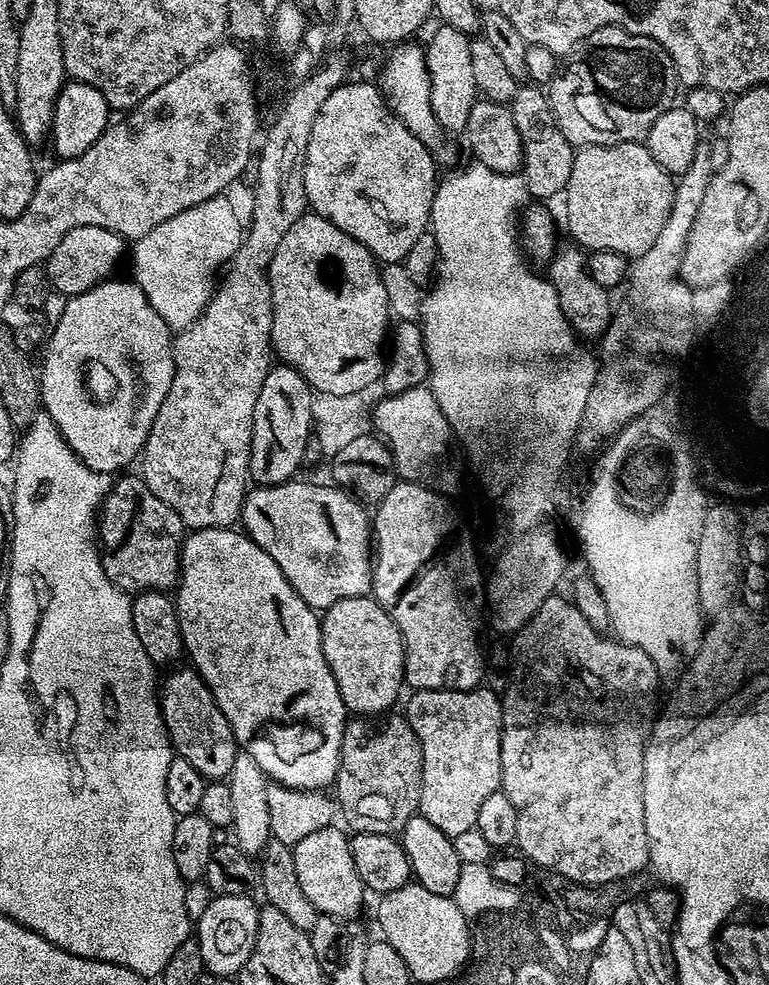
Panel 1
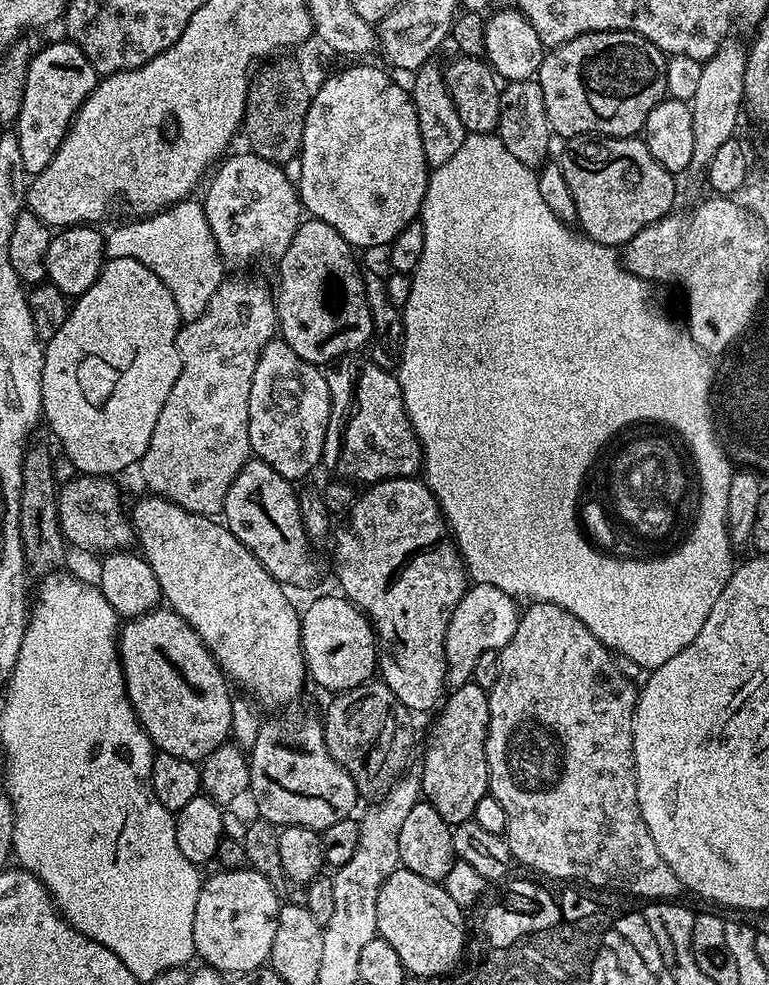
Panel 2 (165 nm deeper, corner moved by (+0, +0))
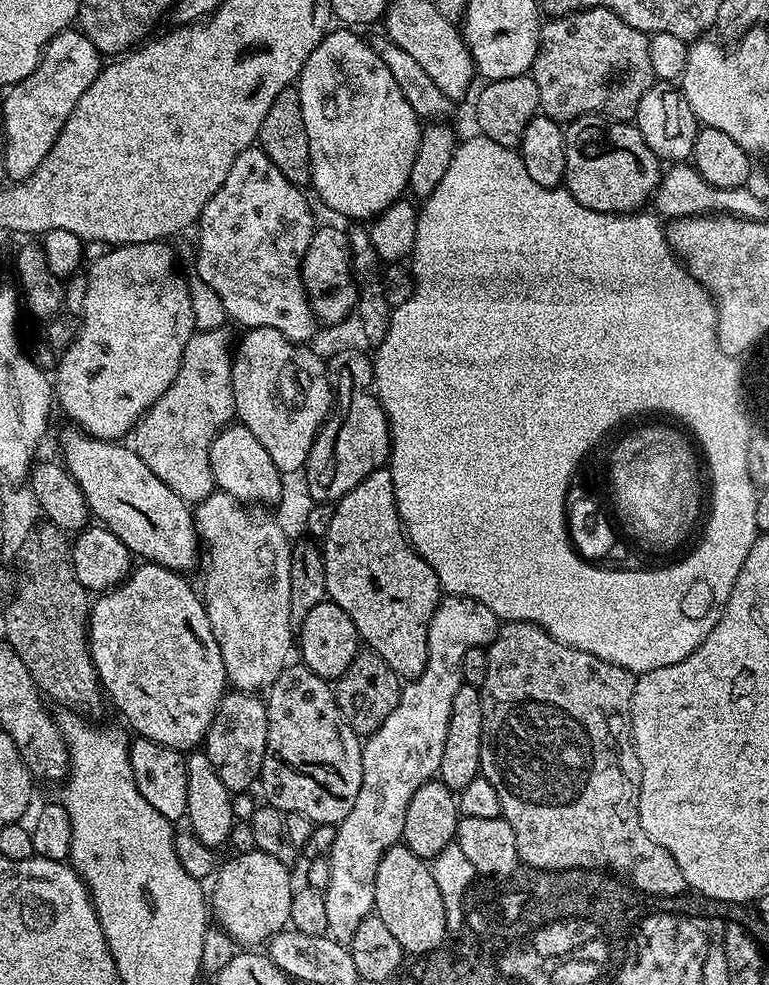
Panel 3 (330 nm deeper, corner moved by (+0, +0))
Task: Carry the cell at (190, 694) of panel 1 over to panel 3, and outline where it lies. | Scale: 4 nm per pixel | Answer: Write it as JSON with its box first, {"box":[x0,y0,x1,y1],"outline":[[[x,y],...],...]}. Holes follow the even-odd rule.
{"box":[86,562,228,753],"outline":[[[140,562],[129,572],[127,580],[115,588],[97,595],[91,605],[86,625],[88,647],[92,653],[92,664],[96,668],[96,675],[103,691],[112,699],[112,704],[124,715],[123,723],[136,736],[150,738],[150,742],[158,742],[162,746],[170,746],[176,752],[187,753],[189,750],[196,750],[204,743],[204,735],[208,733],[208,727],[212,725],[214,714],[220,708],[220,699],[223,698],[228,684],[226,666],[222,662],[222,650],[218,650],[218,642],[214,638],[214,630],[210,626],[208,609],[205,608],[203,599],[187,584],[185,577],[179,572],[172,572],[169,568],[163,568],[160,564],[149,564]]]}

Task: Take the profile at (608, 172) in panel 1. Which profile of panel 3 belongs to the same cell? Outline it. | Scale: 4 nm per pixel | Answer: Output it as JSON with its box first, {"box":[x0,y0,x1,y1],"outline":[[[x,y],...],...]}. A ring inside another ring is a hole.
{"box":[563,116,662,214],"outline":[[[579,116],[577,120],[567,121],[564,128],[564,145],[566,146],[566,170],[564,171],[563,187],[573,198],[582,206],[586,206],[590,210],[598,210],[599,212],[615,212],[617,214],[632,214],[637,210],[645,207],[644,203],[653,199],[657,186],[660,184],[662,175],[662,161],[659,156],[655,156],[646,146],[646,142],[642,138],[642,134],[632,122],[598,122],[594,116]]]}

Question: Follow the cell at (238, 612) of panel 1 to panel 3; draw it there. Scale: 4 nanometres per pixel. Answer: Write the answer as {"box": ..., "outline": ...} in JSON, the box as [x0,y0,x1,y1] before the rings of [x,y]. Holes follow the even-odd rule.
{"box":[60,426,202,574],"outline":[[[68,426],[60,448],[64,451],[62,463],[74,482],[78,482],[89,513],[95,519],[97,516],[100,519],[97,521],[111,530],[132,551],[133,557],[160,564],[172,572],[188,574],[196,559],[202,556],[202,541],[189,501],[174,494],[127,443],[95,440],[87,432]]]}

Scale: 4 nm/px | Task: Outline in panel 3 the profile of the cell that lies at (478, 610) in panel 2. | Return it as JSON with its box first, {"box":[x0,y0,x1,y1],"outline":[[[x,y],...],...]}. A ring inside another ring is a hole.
{"box":[324,595,502,942],"outline":[[[445,595],[439,606],[434,610],[434,618],[430,618],[428,631],[428,657],[421,676],[409,680],[400,689],[398,706],[378,726],[378,730],[369,732],[363,741],[362,754],[362,786],[358,790],[358,798],[354,802],[354,810],[346,814],[346,818],[336,829],[334,846],[327,857],[330,862],[330,886],[324,894],[326,902],[326,922],[332,939],[341,942],[351,941],[354,930],[367,916],[373,915],[374,878],[378,870],[378,862],[382,862],[382,854],[394,844],[401,843],[406,826],[406,809],[410,806],[410,798],[423,784],[428,783],[439,773],[442,762],[442,746],[446,746],[446,734],[450,730],[450,710],[454,706],[454,694],[458,694],[462,683],[462,658],[466,650],[484,648],[496,639],[502,621],[490,610],[490,606],[482,606],[469,596]]]}

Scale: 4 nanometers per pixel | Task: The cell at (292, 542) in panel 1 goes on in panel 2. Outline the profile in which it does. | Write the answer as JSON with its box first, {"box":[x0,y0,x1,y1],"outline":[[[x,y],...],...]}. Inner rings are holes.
{"box":[222,459,316,588],"outline":[[[249,459],[226,494],[222,520],[271,576],[285,586],[304,588],[316,576],[316,560],[312,557],[313,541],[304,532],[300,497],[292,488],[293,481],[284,480],[278,470],[261,460]]]}

